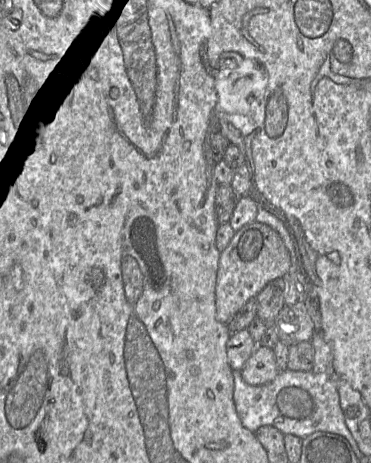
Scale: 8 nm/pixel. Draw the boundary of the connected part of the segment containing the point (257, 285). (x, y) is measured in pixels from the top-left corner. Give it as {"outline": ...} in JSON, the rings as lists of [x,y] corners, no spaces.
{"outline":[[[253,222],[235,231],[227,247],[220,252],[215,286],[216,318],[227,324],[251,298],[272,280],[286,277],[291,257],[280,235],[269,225]]]}

